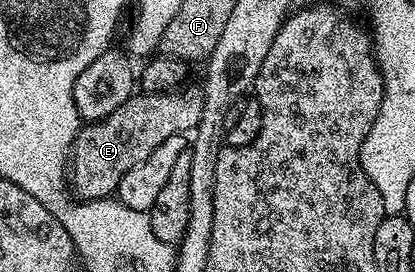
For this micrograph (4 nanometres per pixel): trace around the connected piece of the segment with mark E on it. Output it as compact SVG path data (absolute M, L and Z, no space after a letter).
M168 90L150 94L132 94L103 120L87 122L75 133L69 161L69 187L80 201L106 200L118 193L121 178L132 166L138 166L165 142L165 138L183 136L199 125L203 109L202 95L186 100L182 91Z

